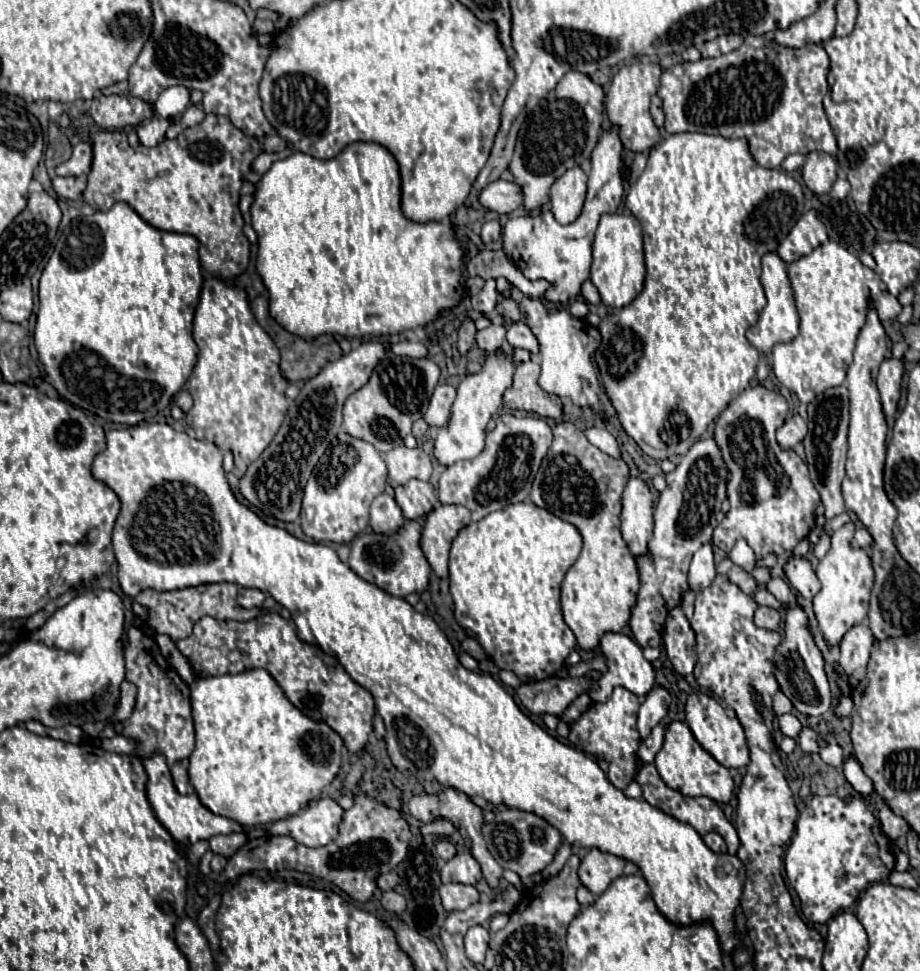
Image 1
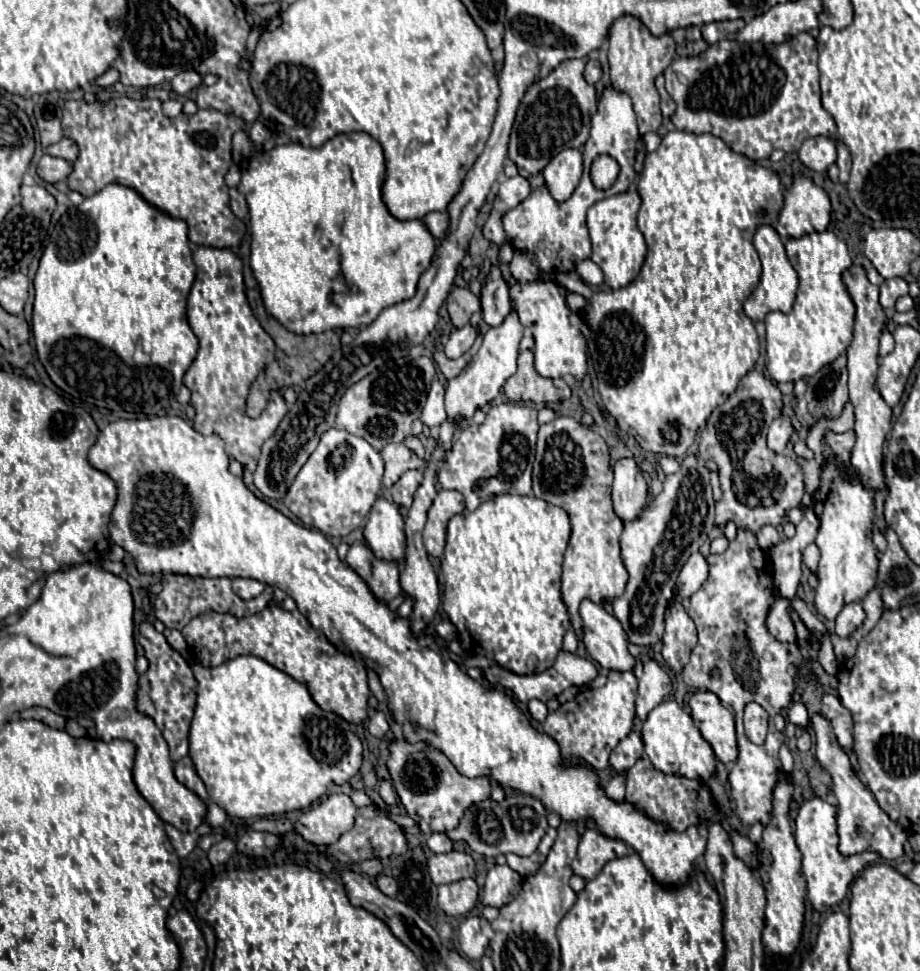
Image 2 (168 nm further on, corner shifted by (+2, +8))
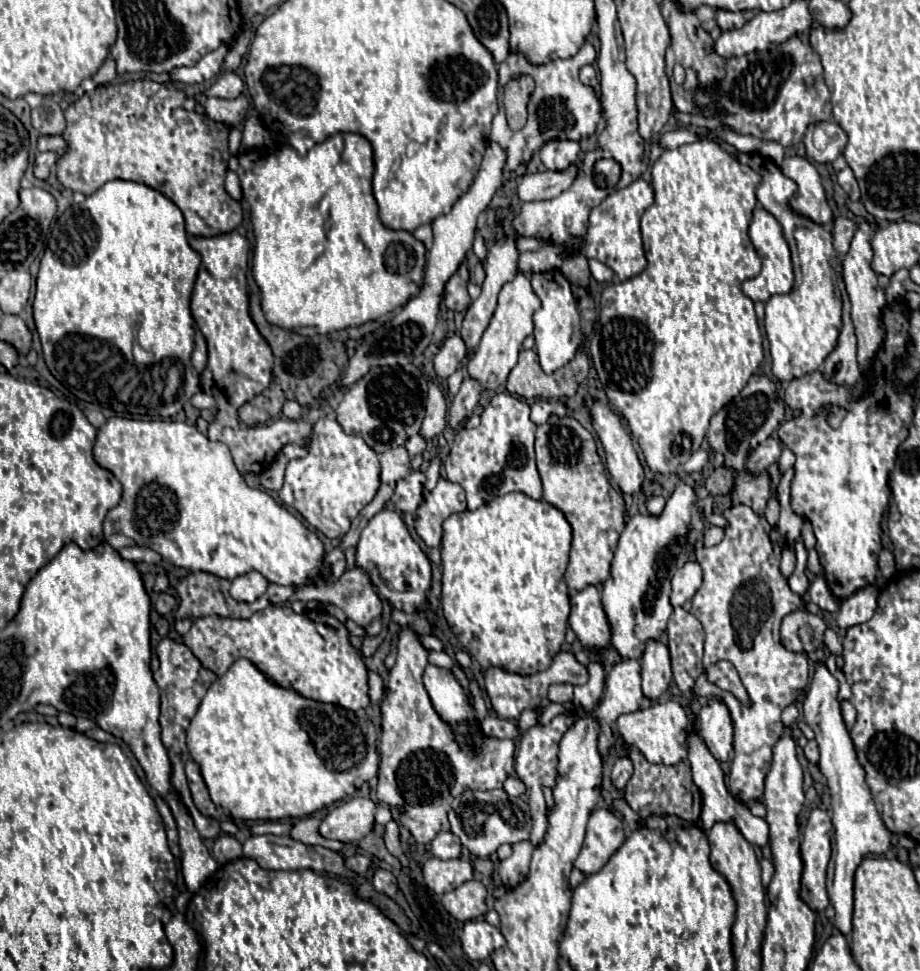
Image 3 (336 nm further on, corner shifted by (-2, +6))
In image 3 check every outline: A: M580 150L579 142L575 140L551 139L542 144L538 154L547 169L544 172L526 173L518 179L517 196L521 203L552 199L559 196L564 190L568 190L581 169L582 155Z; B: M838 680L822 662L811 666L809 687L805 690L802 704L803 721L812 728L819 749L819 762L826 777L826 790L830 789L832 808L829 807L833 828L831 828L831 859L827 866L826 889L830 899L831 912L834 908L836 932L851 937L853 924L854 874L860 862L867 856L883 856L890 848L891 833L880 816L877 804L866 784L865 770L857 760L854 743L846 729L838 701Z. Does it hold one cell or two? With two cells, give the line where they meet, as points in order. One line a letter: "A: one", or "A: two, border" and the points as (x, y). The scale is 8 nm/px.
A: two, border (580, 163), (570, 163), (564, 169), (546, 169)
B: one

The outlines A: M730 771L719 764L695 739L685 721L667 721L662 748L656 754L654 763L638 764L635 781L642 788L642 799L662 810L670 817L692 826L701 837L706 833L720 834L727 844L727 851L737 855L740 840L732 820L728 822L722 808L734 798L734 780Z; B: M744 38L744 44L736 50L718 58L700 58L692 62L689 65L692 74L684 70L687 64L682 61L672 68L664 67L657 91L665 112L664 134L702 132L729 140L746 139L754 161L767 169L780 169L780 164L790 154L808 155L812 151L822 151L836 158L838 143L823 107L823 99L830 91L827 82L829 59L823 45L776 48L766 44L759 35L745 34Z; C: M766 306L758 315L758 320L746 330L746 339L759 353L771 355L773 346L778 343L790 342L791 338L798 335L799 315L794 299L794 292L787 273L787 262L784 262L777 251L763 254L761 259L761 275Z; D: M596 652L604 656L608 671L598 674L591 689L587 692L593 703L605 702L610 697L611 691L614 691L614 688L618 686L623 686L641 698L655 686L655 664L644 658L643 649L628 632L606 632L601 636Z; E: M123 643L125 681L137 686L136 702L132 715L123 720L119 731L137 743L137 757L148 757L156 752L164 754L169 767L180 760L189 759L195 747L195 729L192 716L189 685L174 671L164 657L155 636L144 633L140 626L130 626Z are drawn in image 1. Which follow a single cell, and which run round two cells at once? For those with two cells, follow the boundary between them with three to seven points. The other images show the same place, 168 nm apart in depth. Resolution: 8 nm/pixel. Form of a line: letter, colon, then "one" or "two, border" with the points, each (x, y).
A: two, border (653, 763), (659, 777), (671, 789), (677, 789), (691, 796), (706, 795), (722, 804)
B: one
C: one
D: one
E: one

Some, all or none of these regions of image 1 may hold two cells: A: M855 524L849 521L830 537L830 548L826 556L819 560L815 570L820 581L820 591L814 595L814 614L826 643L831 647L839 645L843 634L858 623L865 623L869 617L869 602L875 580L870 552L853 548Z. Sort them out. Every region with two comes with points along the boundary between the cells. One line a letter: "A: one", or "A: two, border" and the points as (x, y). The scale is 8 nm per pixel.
A: one

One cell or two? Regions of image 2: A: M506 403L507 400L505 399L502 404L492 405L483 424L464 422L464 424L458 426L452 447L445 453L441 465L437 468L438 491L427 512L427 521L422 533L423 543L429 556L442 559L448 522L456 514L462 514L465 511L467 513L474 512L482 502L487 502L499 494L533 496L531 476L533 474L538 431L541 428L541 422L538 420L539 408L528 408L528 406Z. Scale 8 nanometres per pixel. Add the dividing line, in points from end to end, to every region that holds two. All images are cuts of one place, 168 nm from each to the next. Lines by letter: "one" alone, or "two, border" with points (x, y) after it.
A: two, border (438, 489), (455, 489), (463, 497), (465, 510)

